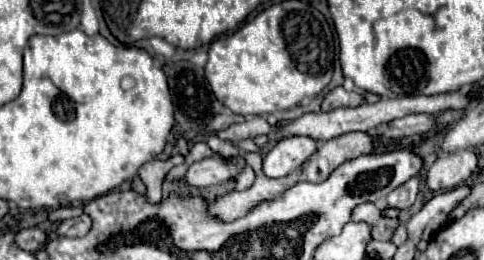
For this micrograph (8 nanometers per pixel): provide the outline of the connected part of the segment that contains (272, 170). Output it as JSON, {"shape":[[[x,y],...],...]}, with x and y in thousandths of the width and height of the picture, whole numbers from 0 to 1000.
{"shape":[[[593,527],[576,542],[543,612],[543,665],[556,688],[576,688],[622,642],[655,573],[655,542],[643,527]]]}

